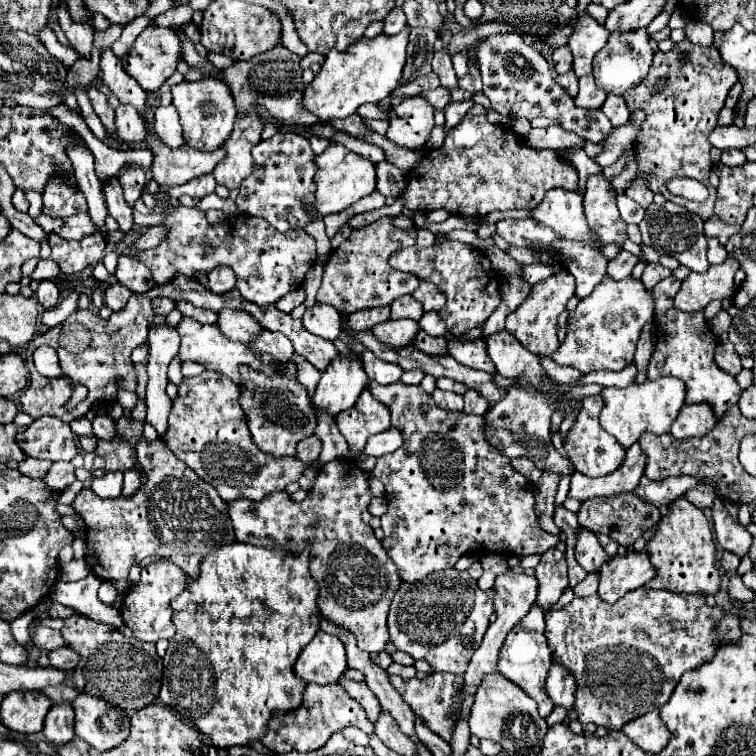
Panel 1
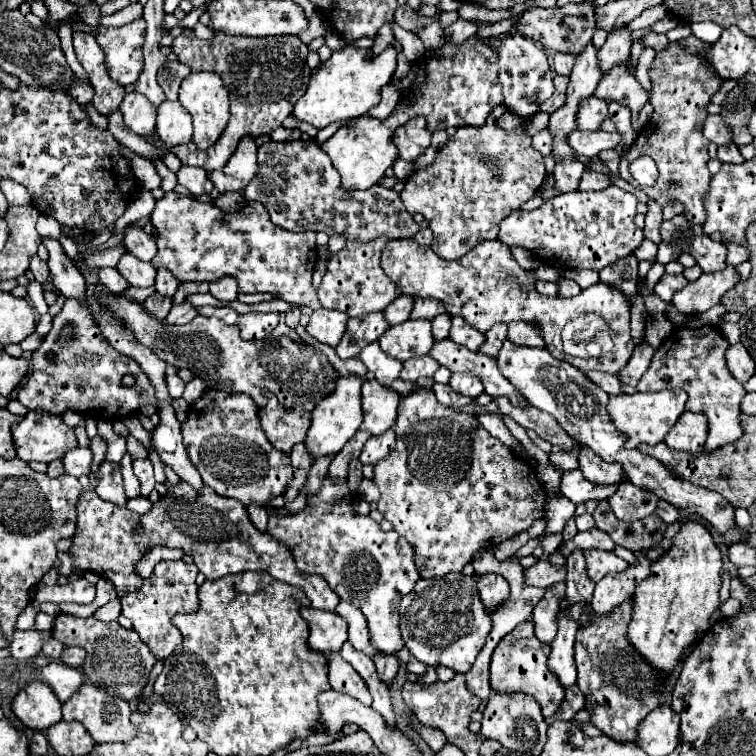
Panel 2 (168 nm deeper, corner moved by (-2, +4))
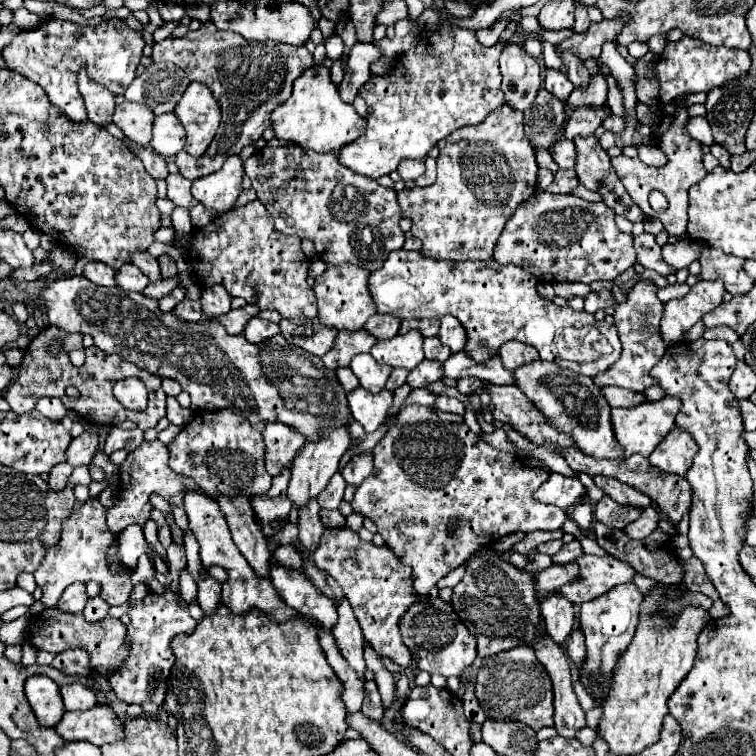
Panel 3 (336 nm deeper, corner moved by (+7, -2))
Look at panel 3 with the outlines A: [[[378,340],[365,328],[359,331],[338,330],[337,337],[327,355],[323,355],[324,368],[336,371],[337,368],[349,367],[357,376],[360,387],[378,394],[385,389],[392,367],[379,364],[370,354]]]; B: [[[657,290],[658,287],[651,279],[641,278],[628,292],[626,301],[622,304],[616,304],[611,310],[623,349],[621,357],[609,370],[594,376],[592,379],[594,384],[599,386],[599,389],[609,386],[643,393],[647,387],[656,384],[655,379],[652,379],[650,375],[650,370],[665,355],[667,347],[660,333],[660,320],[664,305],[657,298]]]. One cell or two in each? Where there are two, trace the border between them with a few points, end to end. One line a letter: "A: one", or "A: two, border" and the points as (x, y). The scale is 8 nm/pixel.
A: two, border (369, 353), (358, 353), (349, 362), (349, 366)
B: one

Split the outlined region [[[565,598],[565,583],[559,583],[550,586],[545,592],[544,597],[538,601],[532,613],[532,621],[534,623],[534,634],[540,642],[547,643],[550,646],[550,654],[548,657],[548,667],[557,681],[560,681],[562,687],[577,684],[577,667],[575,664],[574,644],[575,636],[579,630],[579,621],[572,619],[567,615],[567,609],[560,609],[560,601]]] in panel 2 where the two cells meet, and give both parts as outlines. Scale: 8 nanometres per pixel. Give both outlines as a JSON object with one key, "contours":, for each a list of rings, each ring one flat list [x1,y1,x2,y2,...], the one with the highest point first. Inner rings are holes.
{"contours":[[[565,583,550,586,544,597,538,601,532,613,534,634,540,642,550,645,557,634,557,618,560,601,565,598]],[[560,609,557,618,557,634,550,646,548,667,562,687,577,684,574,644,579,630,579,621,567,615,567,609]]]}

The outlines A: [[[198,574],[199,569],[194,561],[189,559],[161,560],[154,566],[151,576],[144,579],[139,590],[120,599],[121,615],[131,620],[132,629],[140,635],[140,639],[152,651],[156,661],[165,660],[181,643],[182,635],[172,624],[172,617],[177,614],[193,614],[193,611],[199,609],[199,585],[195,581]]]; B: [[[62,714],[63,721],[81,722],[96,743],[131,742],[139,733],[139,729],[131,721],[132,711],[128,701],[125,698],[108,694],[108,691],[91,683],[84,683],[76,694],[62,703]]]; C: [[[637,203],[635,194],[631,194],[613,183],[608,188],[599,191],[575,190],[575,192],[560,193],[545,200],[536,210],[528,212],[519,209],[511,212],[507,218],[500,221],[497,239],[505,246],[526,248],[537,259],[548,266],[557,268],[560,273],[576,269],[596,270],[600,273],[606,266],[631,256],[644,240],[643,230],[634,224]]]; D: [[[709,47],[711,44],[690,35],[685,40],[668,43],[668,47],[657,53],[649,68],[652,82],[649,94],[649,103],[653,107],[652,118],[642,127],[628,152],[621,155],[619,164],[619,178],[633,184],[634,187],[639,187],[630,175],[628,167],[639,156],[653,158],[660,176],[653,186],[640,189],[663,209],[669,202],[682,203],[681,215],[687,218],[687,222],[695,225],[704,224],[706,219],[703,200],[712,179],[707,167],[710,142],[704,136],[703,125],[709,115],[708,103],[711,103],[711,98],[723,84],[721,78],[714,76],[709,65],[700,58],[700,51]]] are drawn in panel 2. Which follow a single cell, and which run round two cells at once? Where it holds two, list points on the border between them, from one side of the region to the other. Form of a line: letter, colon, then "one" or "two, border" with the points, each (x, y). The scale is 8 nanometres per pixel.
A: one
B: one
C: one
D: one

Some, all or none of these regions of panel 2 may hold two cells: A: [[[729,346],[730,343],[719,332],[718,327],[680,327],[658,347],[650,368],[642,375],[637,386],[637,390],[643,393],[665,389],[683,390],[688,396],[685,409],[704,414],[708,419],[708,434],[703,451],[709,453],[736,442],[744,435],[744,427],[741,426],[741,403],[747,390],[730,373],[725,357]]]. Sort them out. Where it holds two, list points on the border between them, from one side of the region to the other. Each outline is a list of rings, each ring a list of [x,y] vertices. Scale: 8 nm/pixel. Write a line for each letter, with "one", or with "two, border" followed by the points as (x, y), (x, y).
A: one

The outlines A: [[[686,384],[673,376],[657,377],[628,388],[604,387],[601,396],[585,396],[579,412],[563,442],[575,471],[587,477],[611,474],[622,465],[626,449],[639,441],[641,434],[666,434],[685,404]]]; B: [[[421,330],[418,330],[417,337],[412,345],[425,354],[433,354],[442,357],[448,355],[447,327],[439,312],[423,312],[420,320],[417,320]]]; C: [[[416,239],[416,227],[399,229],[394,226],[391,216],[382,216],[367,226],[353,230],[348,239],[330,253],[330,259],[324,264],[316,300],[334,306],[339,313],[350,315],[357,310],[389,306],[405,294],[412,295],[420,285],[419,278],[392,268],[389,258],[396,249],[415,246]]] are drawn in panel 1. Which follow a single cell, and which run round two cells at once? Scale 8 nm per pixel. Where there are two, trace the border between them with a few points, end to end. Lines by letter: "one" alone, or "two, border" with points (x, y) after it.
A: two, border (601, 396), (602, 406), (599, 411), (599, 423), (625, 449)
B: two, border (421, 329), (434, 336), (443, 335), (446, 337)
C: one

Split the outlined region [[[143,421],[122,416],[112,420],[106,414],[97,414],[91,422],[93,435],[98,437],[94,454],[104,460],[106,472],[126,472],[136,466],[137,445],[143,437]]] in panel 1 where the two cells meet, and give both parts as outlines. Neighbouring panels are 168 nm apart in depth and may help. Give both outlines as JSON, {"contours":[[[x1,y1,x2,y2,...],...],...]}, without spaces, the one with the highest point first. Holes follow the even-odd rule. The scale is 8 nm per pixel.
{"contours":[[[97,414,91,422,93,435,96,435,98,439,111,438,115,433,113,426,113,420,106,414]],[[122,416,114,420,115,433,111,438,98,439,94,454,104,460,106,472,126,472,136,466,137,445,143,437,143,421]]]}

